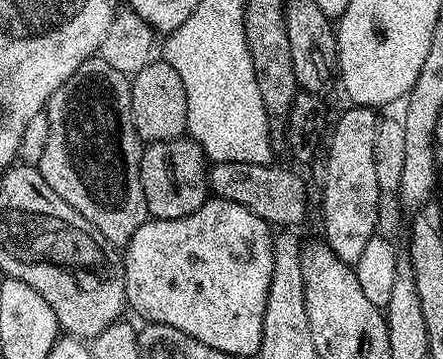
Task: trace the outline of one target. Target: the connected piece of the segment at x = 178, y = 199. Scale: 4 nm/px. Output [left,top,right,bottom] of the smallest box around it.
[140,135,210,221]

